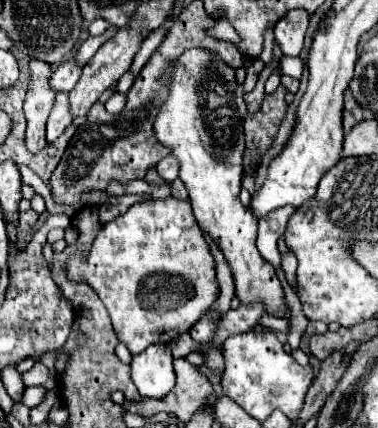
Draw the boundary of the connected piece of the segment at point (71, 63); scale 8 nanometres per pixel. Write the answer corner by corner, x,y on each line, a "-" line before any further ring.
69,58
67,62
61,62
59,68
51,76
51,86
59,92
69,92
77,84
81,76
81,66
75,58

